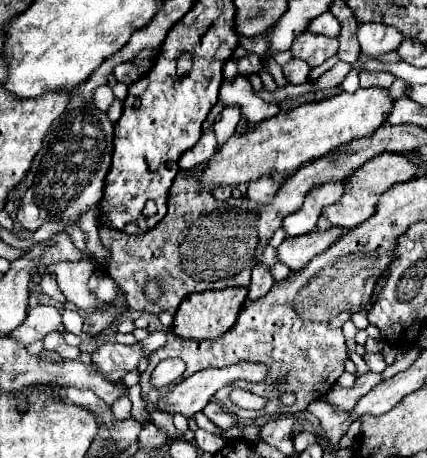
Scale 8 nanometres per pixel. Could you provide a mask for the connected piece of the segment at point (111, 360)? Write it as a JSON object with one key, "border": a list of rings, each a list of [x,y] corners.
{"border":[[[136,342],[132,346],[106,344],[92,354],[92,362],[96,366],[100,366],[100,370],[104,370],[104,378],[114,382],[114,380],[122,380],[128,372],[136,370],[140,358],[144,358],[144,356],[146,354],[144,354],[140,342]]]}

